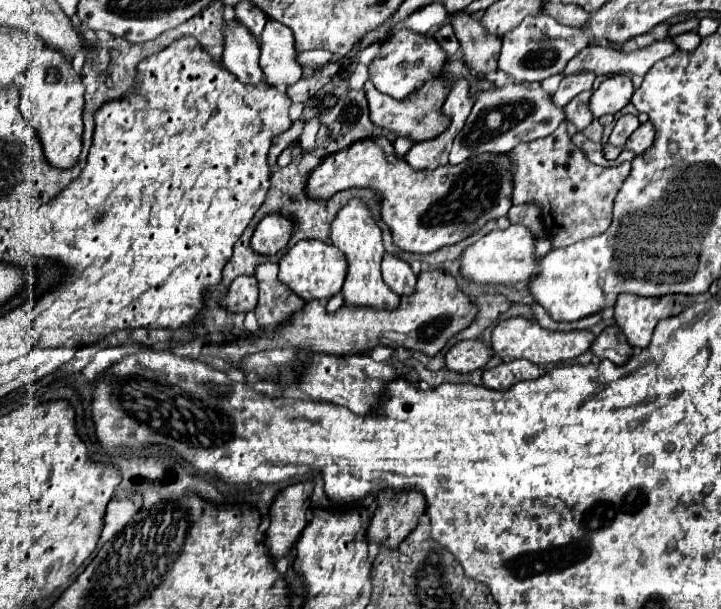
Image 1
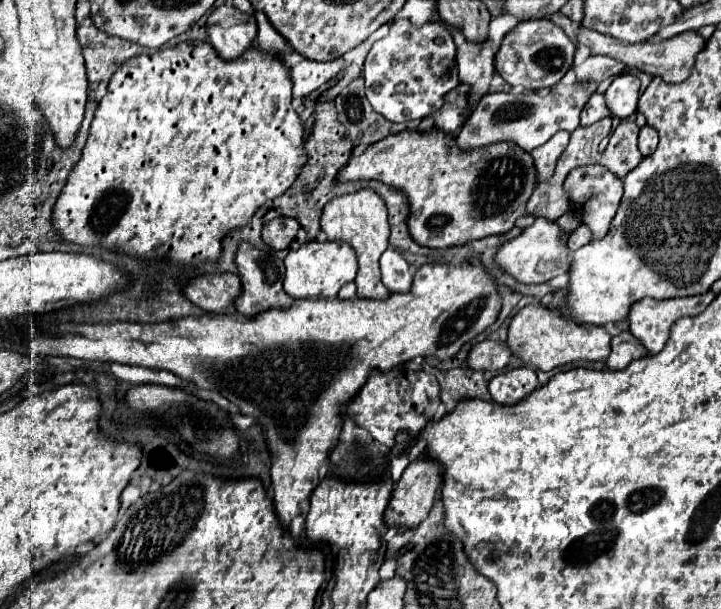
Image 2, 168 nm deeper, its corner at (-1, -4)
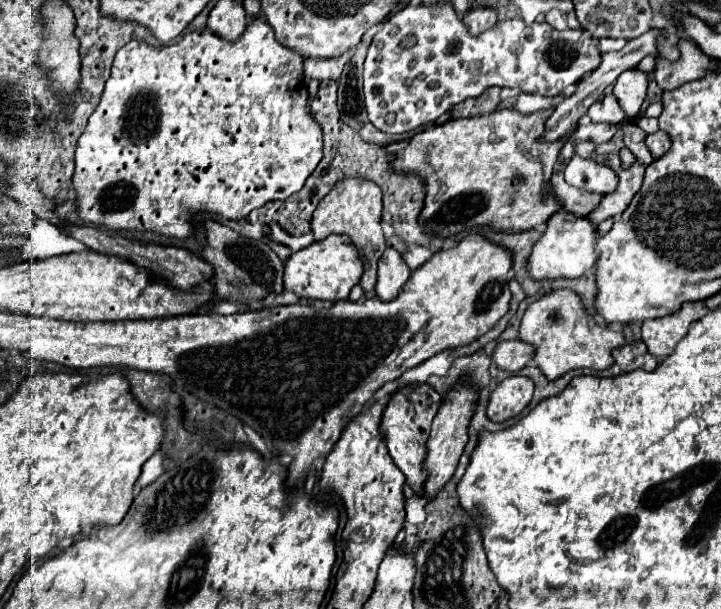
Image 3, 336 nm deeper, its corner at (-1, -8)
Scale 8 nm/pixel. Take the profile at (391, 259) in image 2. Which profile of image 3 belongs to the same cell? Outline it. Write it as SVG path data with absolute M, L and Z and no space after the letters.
M387 248L379 260L379 274L377 274L377 288L375 288L375 294L381 298L381 300L393 300L399 296L399 292L403 290L405 282L409 280L409 266L405 264L403 256L393 250L393 248Z

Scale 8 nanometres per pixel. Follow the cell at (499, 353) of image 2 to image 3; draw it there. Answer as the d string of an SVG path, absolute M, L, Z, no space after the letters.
M503 340L495 346L491 360L497 364L497 368L507 372L519 372L525 364L529 364L533 358L533 346L525 344L521 340Z

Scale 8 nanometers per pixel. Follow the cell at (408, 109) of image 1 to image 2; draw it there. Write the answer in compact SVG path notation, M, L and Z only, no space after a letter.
M459 84L453 92L449 92L449 96L445 96L443 108L433 112L435 128L453 134L469 120L471 112L475 110L475 106L469 108L469 90L471 88L467 84Z

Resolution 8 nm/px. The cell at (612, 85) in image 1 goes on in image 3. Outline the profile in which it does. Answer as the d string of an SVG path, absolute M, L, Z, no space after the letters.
M625 70L613 86L613 94L621 102L621 108L627 114L627 118L639 116L645 92L647 92L647 74L641 70Z

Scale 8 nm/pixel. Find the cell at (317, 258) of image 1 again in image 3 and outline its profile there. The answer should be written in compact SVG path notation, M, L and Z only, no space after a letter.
M331 234L323 242L313 242L311 246L293 252L285 262L285 288L297 298L319 298L319 300L345 300L349 290L359 282L363 274L363 264L353 242L347 242L345 234Z

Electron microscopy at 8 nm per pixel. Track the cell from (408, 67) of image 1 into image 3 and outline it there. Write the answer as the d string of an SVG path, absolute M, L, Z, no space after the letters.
M409 4L383 24L383 28L375 34L369 46L363 70L363 95L369 120L375 124L375 128L387 134L409 132L437 120L441 114L449 112L453 104L479 96L489 86L519 88L521 92L529 94L557 96L561 88L575 84L585 72L591 72L591 68L575 68L577 42L569 34L571 32L567 30L555 30L547 22L533 22L531 34L525 34L523 20L513 18L497 22L491 30L475 38L469 34L463 20L453 12L451 4Z

